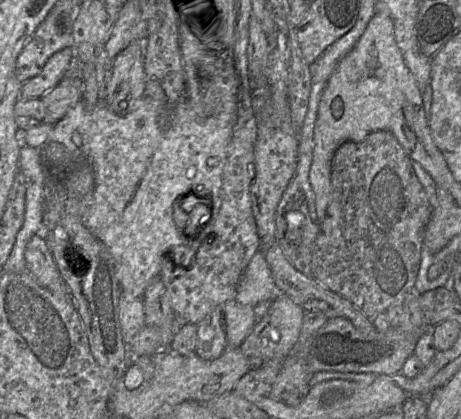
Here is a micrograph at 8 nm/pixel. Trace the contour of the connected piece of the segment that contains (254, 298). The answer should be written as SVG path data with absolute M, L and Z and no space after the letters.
M260 250L251 258L242 274L237 285L236 300L242 305L254 308L260 302L272 301L279 293L264 254Z

